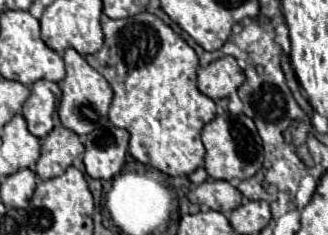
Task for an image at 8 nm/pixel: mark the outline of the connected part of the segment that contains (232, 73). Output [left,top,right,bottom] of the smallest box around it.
[198,57,244,99]

